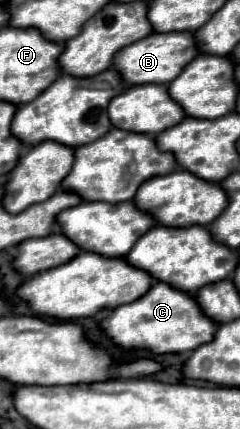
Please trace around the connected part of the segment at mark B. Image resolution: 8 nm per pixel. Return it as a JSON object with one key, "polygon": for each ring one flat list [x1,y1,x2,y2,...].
{"polygon":[[154,32,122,48,122,52,114,56,114,68,122,74,128,86,170,84,170,80,174,80,174,76,178,76,178,72,182,72,182,68,186,68,186,64,190,64,190,60,194,60,194,56,198,54,200,54,200,48,194,38,194,32,168,32,168,34]]}

